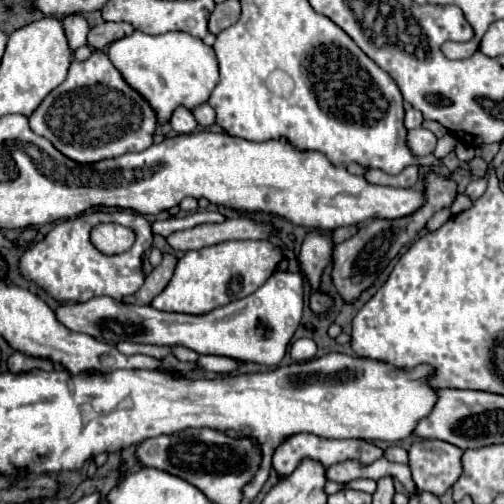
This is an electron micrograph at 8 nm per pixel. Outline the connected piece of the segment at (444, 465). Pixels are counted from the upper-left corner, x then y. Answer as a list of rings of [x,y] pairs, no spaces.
[[[418,440],[408,452],[418,490],[444,494],[462,474],[462,450],[440,440]]]

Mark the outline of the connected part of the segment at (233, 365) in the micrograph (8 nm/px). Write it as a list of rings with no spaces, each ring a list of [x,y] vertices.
[[[200,356],[196,364],[198,368],[212,372],[212,374],[230,374],[240,366],[236,360],[224,358],[224,356]]]

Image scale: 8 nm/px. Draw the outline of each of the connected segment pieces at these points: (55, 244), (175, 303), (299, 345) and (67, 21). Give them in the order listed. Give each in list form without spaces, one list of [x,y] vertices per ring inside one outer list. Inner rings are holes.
[[[96,210],[86,212],[78,218],[64,220],[54,224],[54,228],[44,236],[44,240],[34,240],[20,258],[20,274],[34,282],[38,288],[46,290],[56,302],[86,302],[96,296],[110,296],[122,300],[140,290],[144,284],[142,254],[152,246],[152,228],[150,222],[130,210]],[[100,222],[116,222],[130,228],[136,236],[134,246],[124,254],[104,256],[90,242],[90,230]]]
[[[230,240],[202,250],[190,250],[178,260],[170,284],[152,300],[152,306],[168,312],[206,314],[216,306],[246,298],[258,290],[274,274],[282,258],[282,248],[266,240]]]
[[[308,338],[296,340],[296,342],[292,344],[292,348],[290,348],[290,356],[292,356],[296,362],[308,362],[308,360],[314,358],[314,354],[316,354],[316,344],[314,344],[312,340],[308,340]]]
[[[70,14],[64,18],[64,32],[68,38],[68,48],[74,52],[76,48],[86,44],[86,34],[88,34],[88,22],[80,14]]]

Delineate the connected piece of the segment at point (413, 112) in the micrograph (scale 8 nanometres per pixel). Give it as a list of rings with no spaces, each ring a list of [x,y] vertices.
[[[406,104],[404,108],[406,108],[406,120],[404,120],[406,128],[408,128],[408,130],[412,130],[412,128],[420,128],[420,126],[422,126],[422,122],[424,122],[424,118],[422,118],[420,110],[412,108],[410,104]]]

